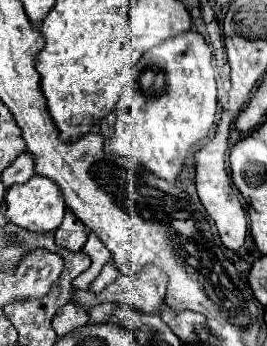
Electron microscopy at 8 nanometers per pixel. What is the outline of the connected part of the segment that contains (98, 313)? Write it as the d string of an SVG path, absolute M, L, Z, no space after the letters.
M106 302L106 304L98 304L94 306L88 314L90 314L90 322L108 322L110 314L114 312L116 302Z

